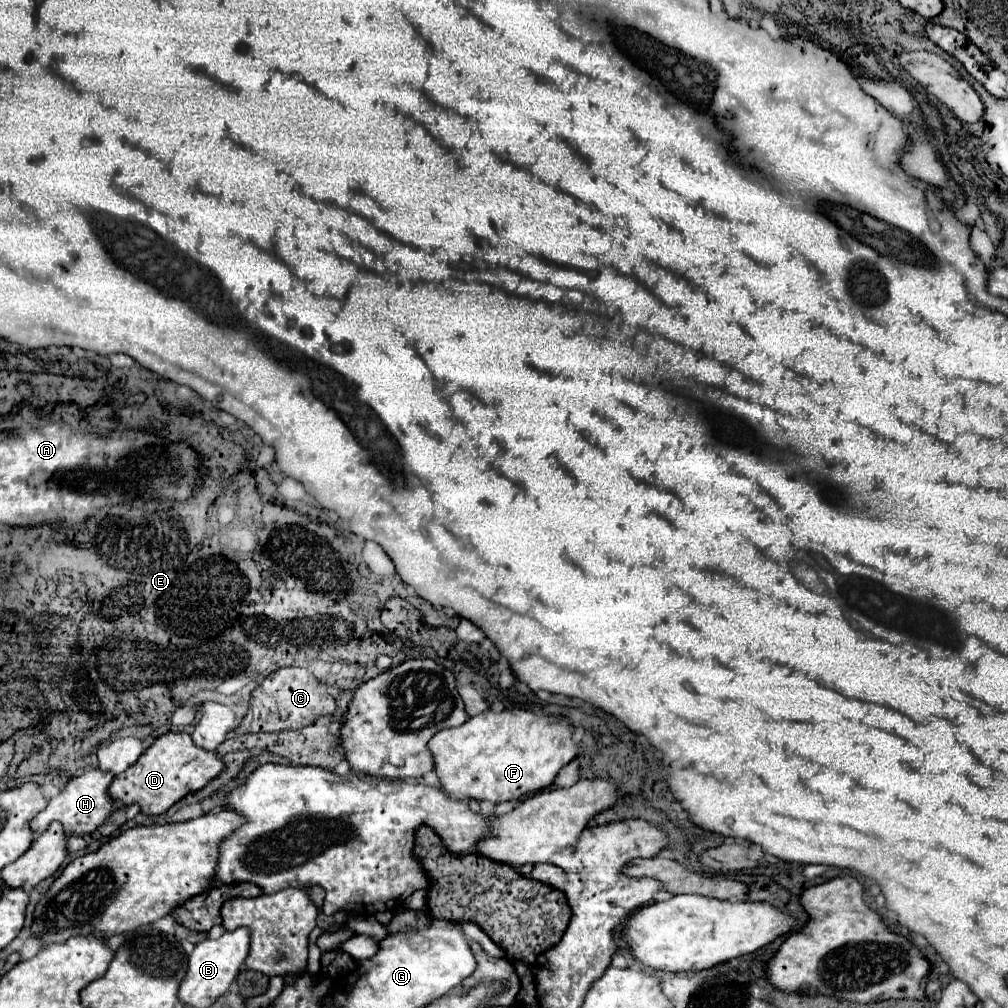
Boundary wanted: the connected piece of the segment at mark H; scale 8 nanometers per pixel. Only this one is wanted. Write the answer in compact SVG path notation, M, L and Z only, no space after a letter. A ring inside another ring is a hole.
M88 770L80 776L70 778L66 788L56 798L52 798L48 802L48 806L32 820L32 832L40 834L50 826L50 822L60 822L64 826L66 838L92 834L100 824L104 824L104 820L114 810L114 802L108 796L108 786L112 780L114 780L114 776L110 772L102 772L102 770Z

